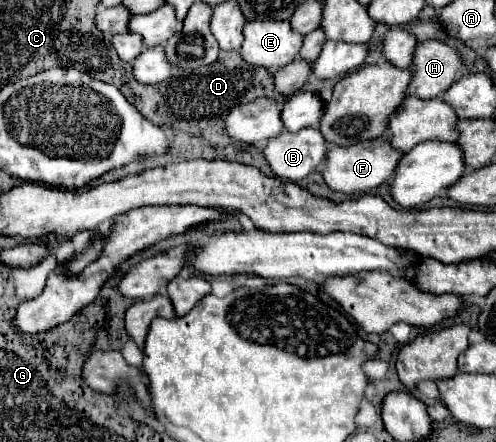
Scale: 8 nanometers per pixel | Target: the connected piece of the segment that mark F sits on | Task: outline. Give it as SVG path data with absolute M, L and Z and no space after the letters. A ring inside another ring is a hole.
M381 138L353 144L347 148L329 146L321 174L331 190L345 194L361 194L387 182L393 176L393 166L397 166L397 158L401 158L401 154L393 154L393 150L385 150L385 142L381 142Z

